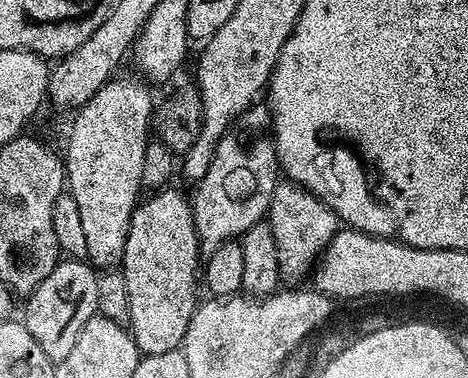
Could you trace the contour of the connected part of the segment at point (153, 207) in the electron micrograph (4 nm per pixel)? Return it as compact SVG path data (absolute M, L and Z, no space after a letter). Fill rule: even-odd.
M168 185L140 198L129 221L121 270L129 288L131 340L143 355L180 350L197 306L195 286L201 283L201 252L191 212L191 199Z

